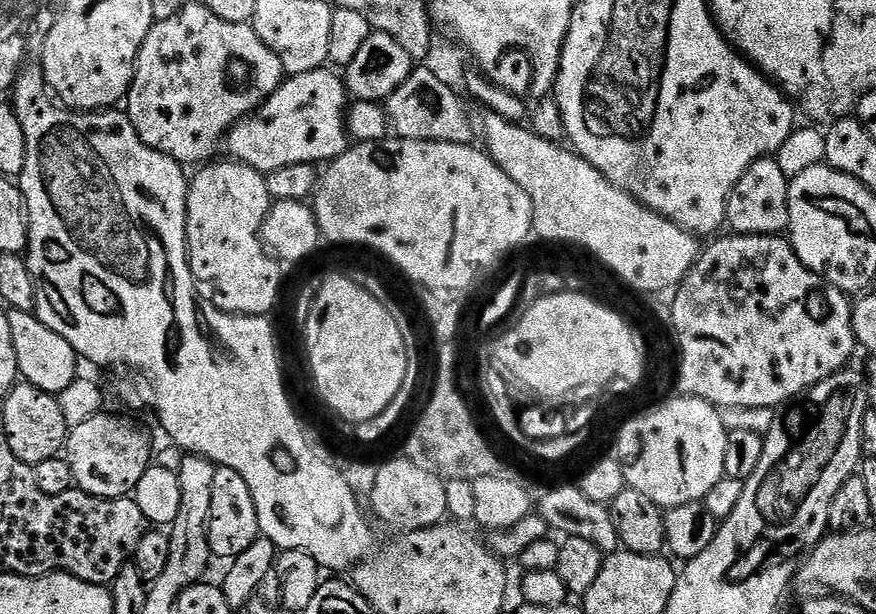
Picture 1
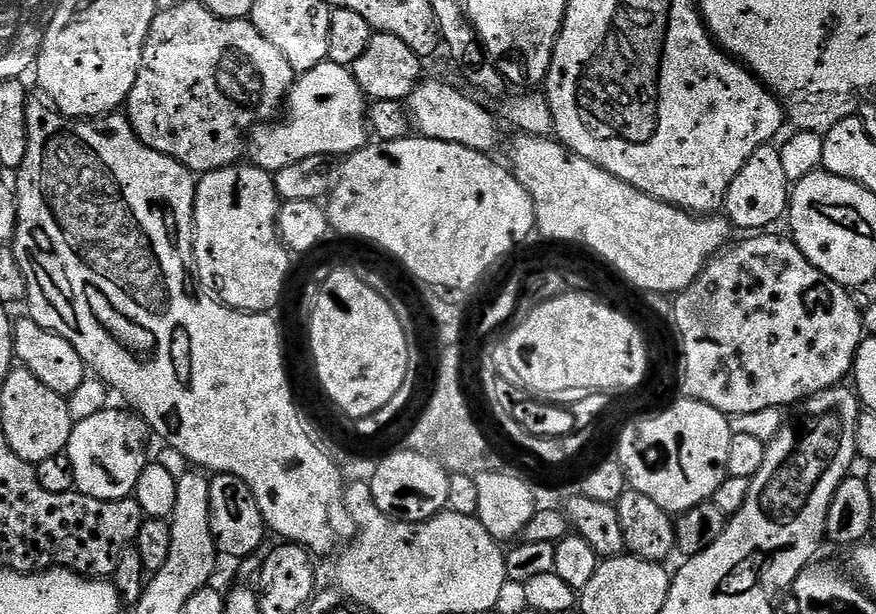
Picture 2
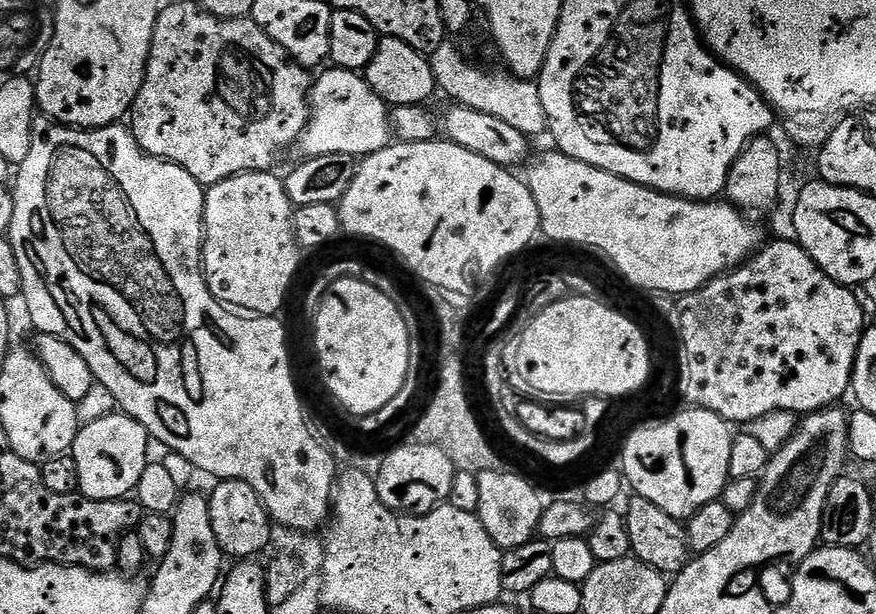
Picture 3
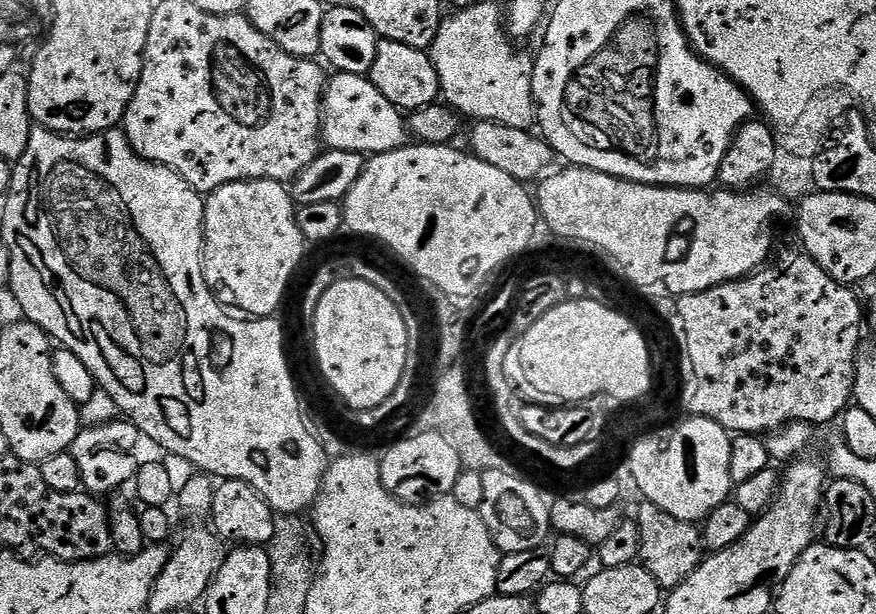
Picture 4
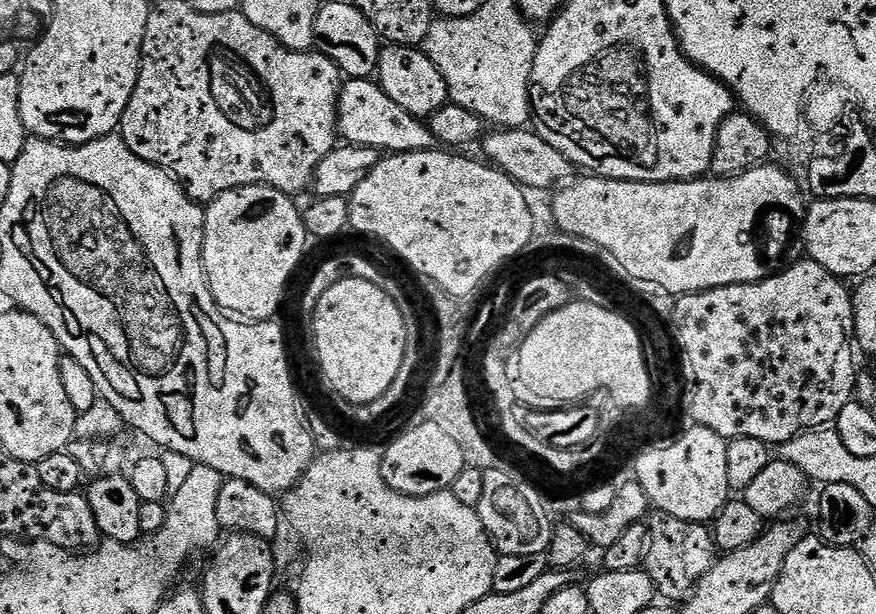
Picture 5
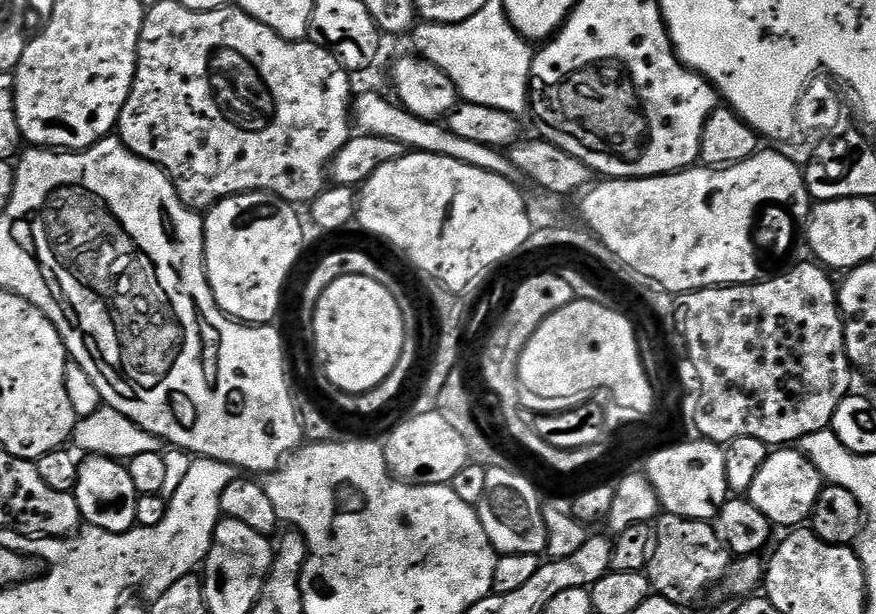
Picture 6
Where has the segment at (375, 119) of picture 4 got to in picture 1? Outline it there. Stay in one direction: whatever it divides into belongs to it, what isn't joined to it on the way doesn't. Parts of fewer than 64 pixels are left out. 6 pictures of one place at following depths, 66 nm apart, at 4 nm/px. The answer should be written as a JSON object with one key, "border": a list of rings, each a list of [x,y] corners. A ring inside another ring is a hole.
{"border":[[[327,67],[315,68],[306,74],[288,76],[279,90],[251,116],[239,120],[226,137],[226,152],[233,161],[250,166],[265,174],[282,170],[282,166],[299,164],[323,165],[336,160],[350,147],[350,137],[346,131],[346,113],[350,107],[350,93],[345,81],[335,76],[335,71],[328,72]]]}

